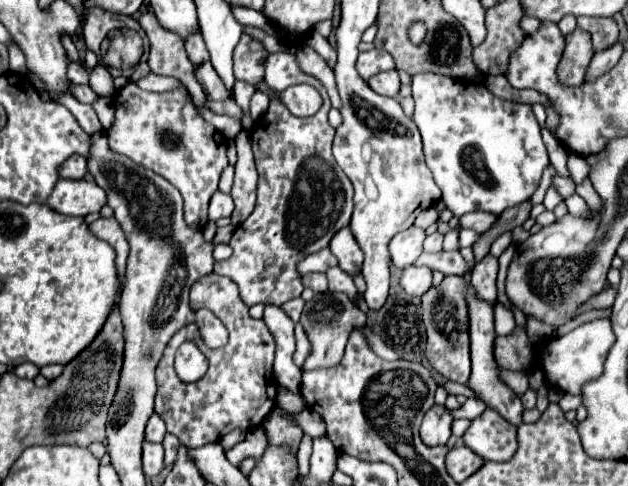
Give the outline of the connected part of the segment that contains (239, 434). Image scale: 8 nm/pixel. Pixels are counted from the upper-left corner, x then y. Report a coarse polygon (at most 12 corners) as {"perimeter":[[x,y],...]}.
{"perimeter":[[243,430],[229,432],[219,440],[223,450],[231,450],[245,438]]}

